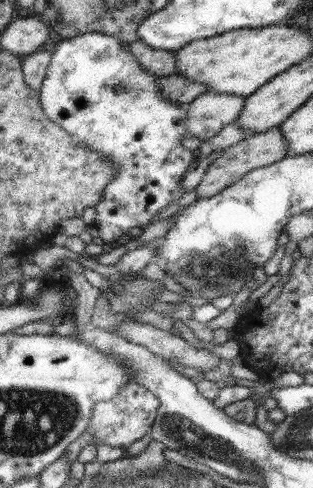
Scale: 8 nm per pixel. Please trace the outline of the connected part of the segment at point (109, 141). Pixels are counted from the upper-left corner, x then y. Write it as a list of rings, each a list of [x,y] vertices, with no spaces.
[[[90,32],[73,39],[62,40],[59,46],[53,48],[53,59],[49,66],[46,80],[44,80],[43,86],[39,90],[42,106],[48,118],[51,118],[57,125],[64,127],[64,129],[70,133],[72,143],[74,143],[74,145],[88,145],[88,147],[100,151],[102,155],[110,157],[110,159],[114,161],[114,167],[118,169],[116,178],[112,178],[112,182],[108,182],[108,186],[106,186],[106,190],[104,190],[104,194],[102,194],[102,200],[100,200],[96,206],[97,216],[95,226],[98,229],[99,236],[103,243],[108,244],[111,242],[123,243],[129,238],[128,230],[130,230],[130,228],[144,228],[148,226],[148,224],[154,220],[154,216],[162,208],[180,198],[182,194],[186,192],[186,190],[182,188],[180,181],[182,181],[182,177],[184,177],[184,171],[190,167],[192,159],[194,159],[193,152],[183,148],[181,145],[182,138],[188,136],[186,130],[184,130],[184,127],[188,127],[188,116],[184,118],[184,115],[186,115],[185,106],[178,104],[178,102],[174,104],[174,102],[170,102],[170,100],[166,100],[166,98],[162,96],[162,90],[158,90],[158,84],[156,84],[158,77],[154,76],[154,74],[150,74],[150,72],[146,72],[146,70],[142,70],[142,68],[138,66],[138,58],[132,56],[131,50],[128,51],[127,46],[128,43],[122,42],[122,40],[116,38],[116,36],[108,36],[98,32]]]

